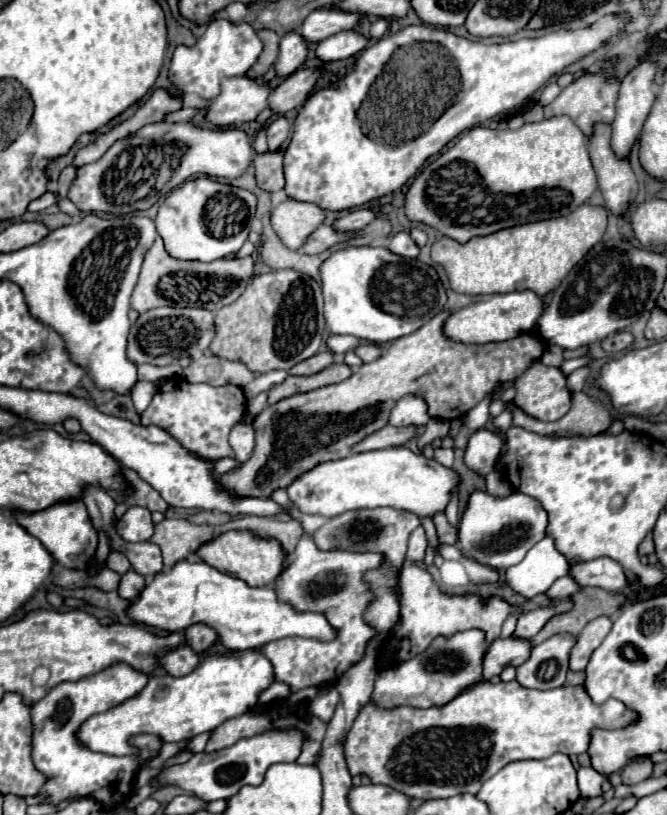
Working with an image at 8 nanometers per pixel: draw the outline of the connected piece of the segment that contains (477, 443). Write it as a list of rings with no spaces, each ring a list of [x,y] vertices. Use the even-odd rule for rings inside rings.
[[[478,430],[472,434],[472,438],[468,442],[464,462],[472,472],[486,478],[494,470],[500,450],[502,450],[502,440],[498,438],[496,432]]]

